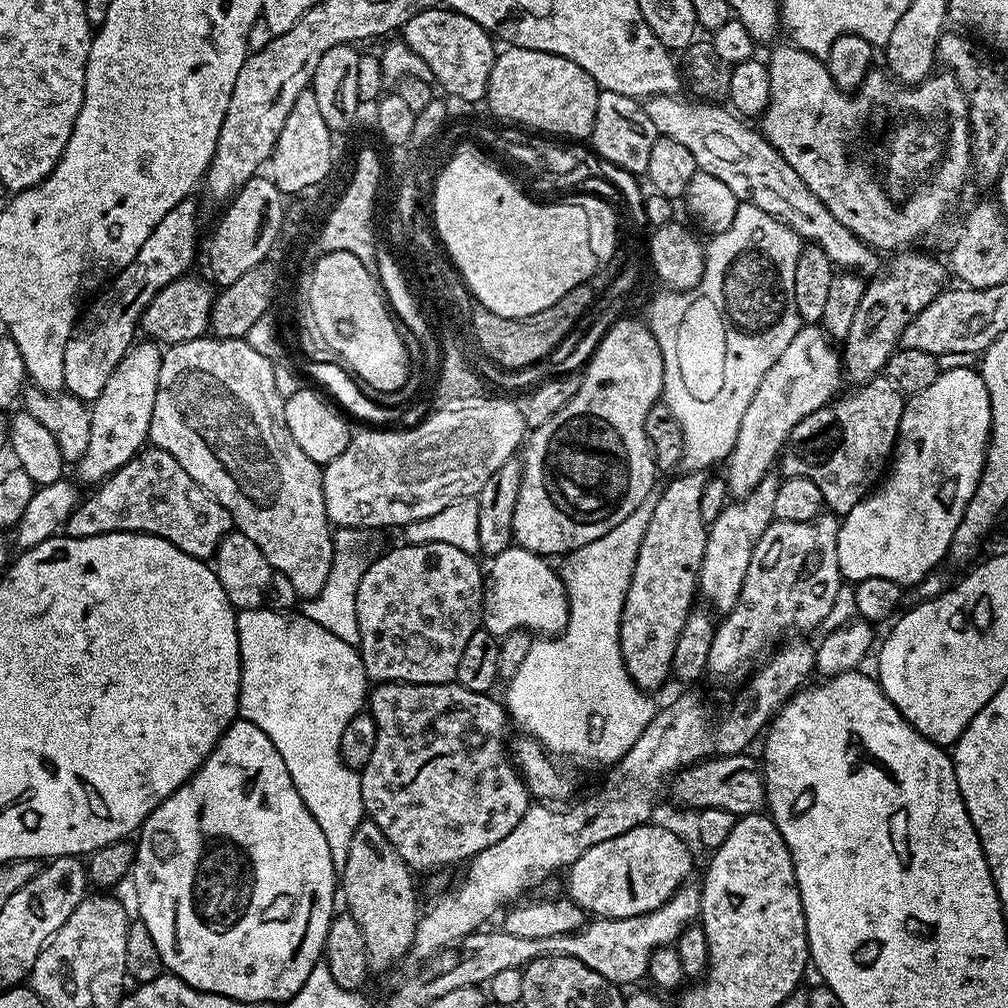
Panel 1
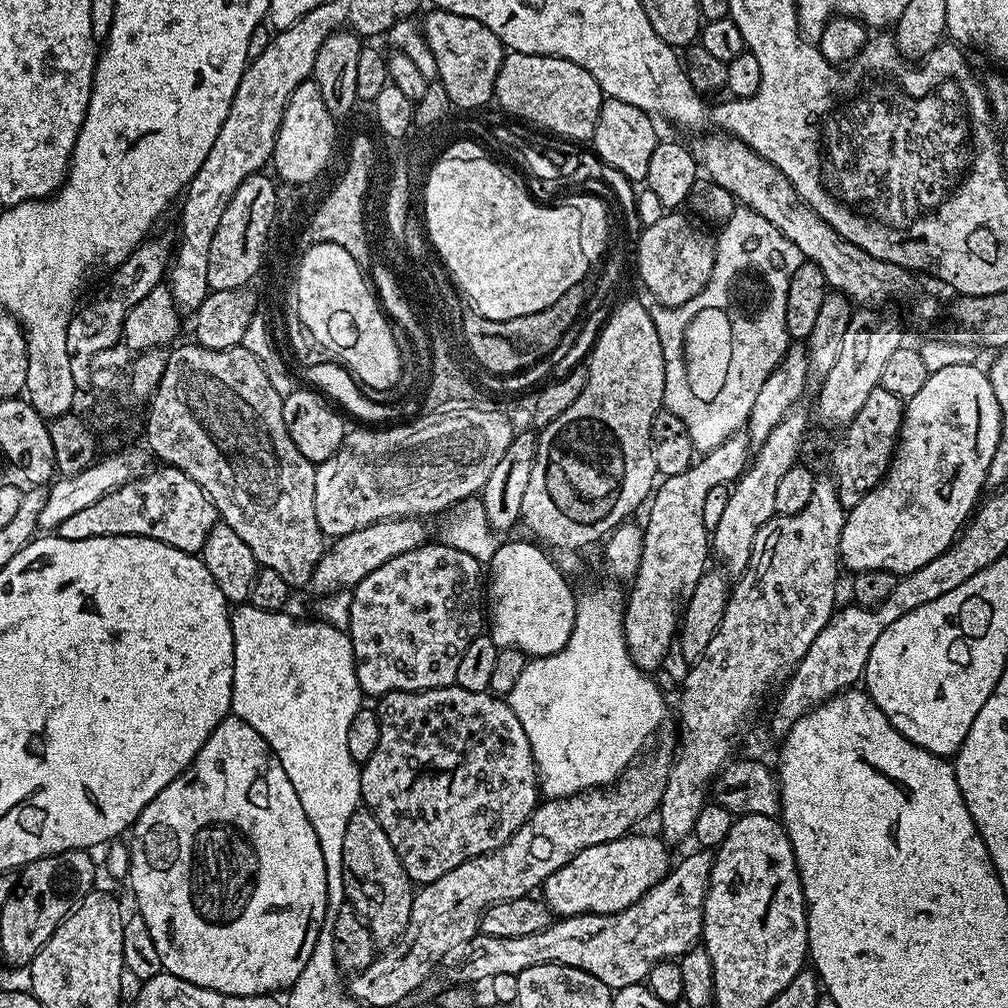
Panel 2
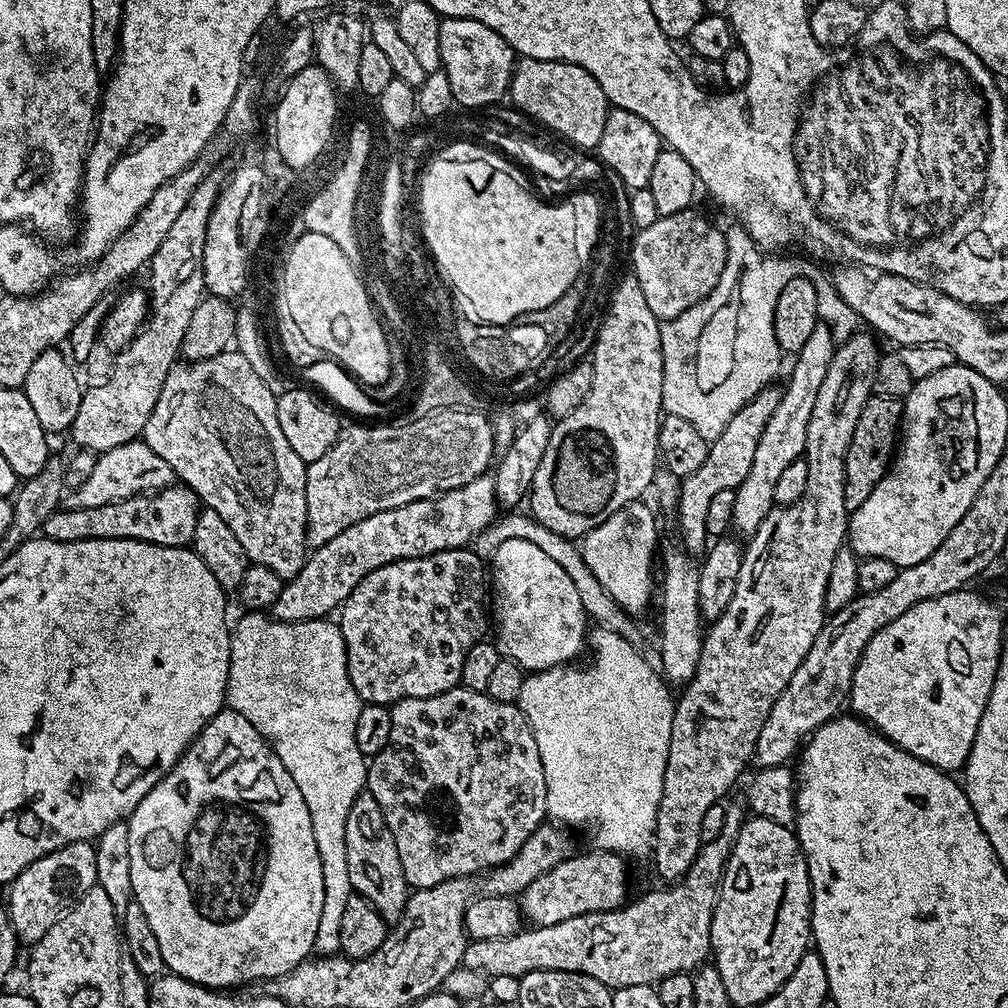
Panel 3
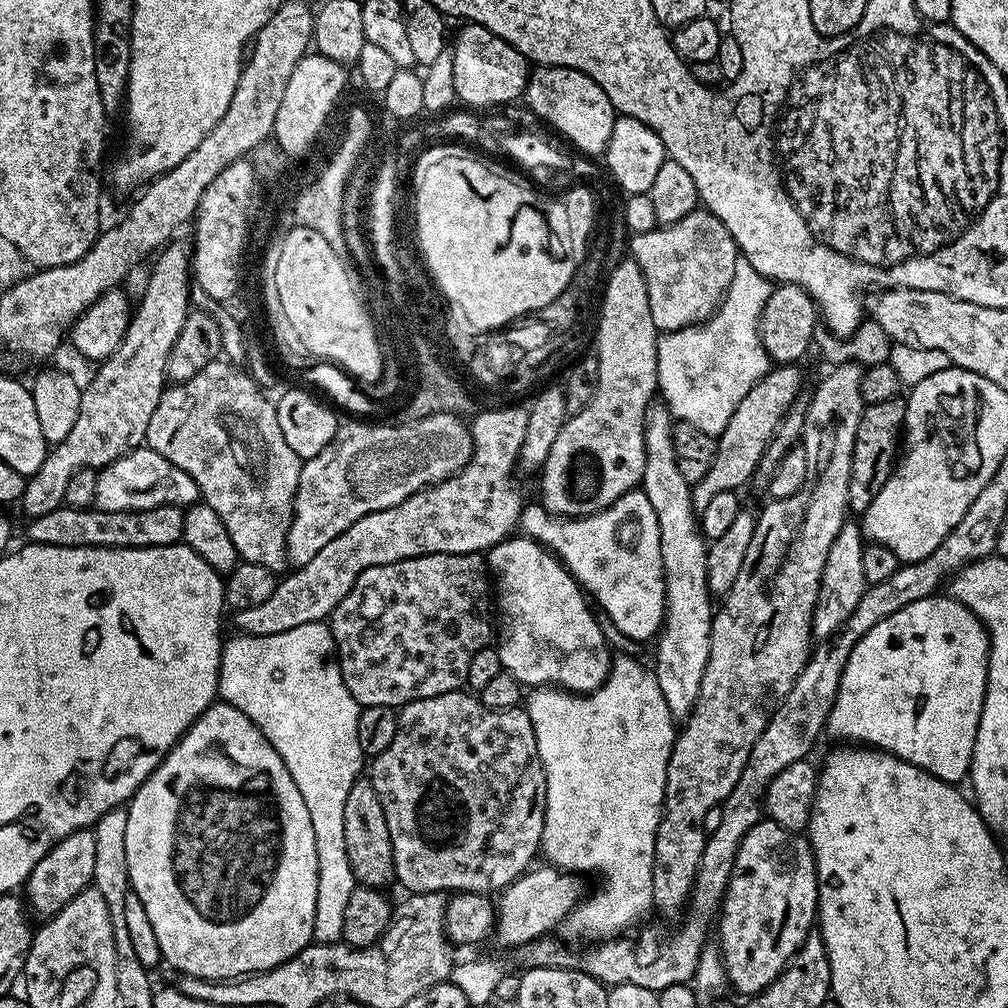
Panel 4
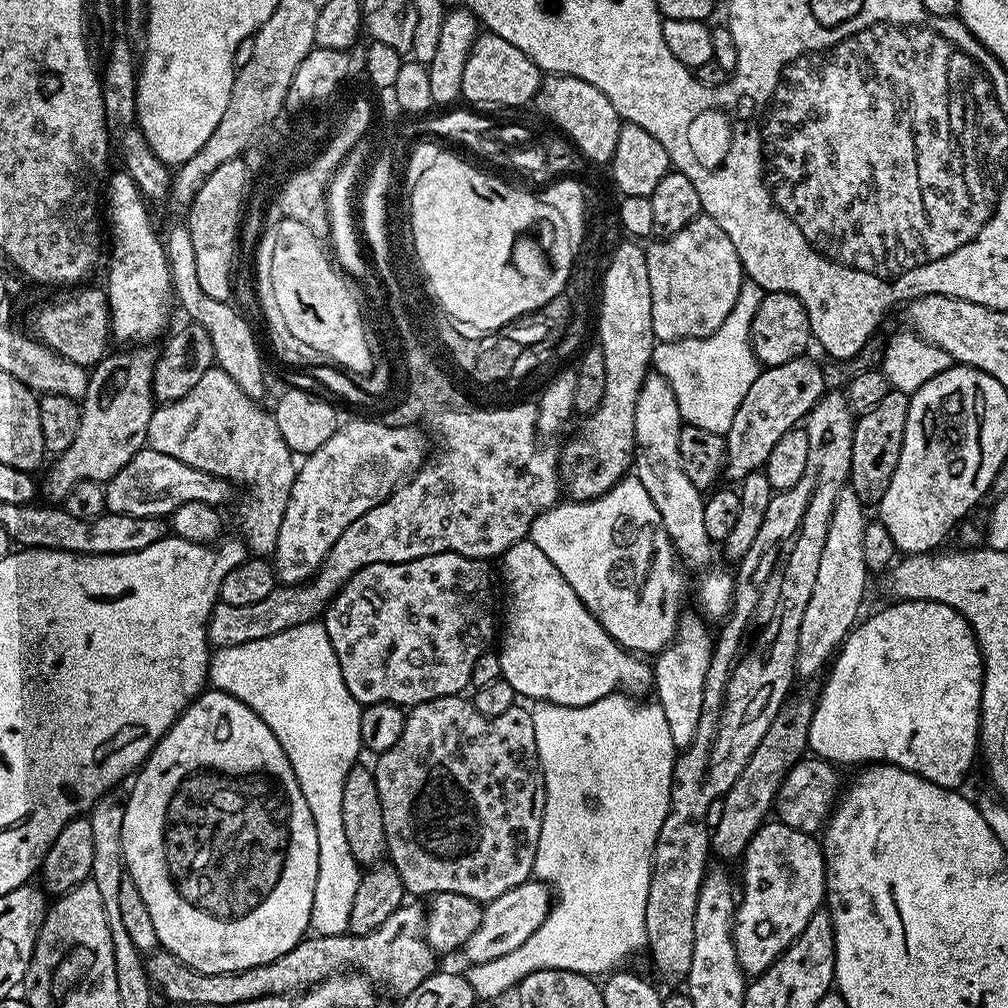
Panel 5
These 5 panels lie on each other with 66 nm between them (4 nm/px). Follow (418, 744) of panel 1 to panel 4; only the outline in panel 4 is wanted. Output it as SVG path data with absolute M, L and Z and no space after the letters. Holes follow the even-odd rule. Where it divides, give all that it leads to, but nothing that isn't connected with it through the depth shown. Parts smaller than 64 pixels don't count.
M457 690L438 694L434 698L422 698L403 705L398 712L398 730L394 742L382 750L372 761L370 779L374 790L378 790L378 802L386 810L386 826L390 826L390 846L394 850L394 876L409 893L442 892L482 892L496 894L514 883L518 877L529 871L531 862L541 851L540 839L544 829L544 811L546 810L546 774L538 754L538 742L534 726L523 707L510 710L490 710L480 701L479 695L468 690Z

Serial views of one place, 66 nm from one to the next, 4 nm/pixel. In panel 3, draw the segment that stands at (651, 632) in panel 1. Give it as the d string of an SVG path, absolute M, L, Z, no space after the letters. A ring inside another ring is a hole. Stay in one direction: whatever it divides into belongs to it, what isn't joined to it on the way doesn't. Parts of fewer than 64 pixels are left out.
M769 386L762 389L753 400L746 402L730 422L726 422L726 430L718 434L718 438L711 441L706 454L706 462L694 470L694 474L683 477L679 481L676 494L676 524L684 535L682 548L688 554L698 554L705 551L710 537L706 530L706 513L710 507L710 498L722 490L735 490L750 474L750 465L754 463L754 450L758 446L758 438L762 430L766 430L766 422L770 422L770 414L774 414L774 406L778 406L781 389Z

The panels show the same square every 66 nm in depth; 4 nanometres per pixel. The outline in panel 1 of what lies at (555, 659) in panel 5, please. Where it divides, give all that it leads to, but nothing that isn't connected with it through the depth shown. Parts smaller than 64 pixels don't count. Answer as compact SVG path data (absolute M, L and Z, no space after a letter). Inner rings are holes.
M513 546L491 557L490 564L492 573L487 573L484 582L483 631L497 638L517 630L543 634L548 638L564 631L568 624L568 591L557 569L555 572L545 557Z

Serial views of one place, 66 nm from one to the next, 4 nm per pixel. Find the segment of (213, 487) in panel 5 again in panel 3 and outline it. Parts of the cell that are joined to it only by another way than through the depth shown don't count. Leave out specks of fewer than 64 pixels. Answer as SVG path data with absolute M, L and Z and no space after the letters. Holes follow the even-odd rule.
M137 438L122 446L114 446L114 450L99 453L94 462L94 474L90 474L82 486L67 493L66 504L71 509L106 506L131 496L143 496L149 492L159 492L162 488L170 488L176 479L176 472L170 462L158 458L158 454L154 454L154 450L150 450L143 439Z

